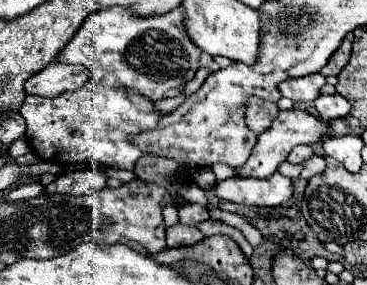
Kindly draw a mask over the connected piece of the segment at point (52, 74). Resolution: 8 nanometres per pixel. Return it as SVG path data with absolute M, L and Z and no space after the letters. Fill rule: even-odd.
M53 61L25 81L25 93L39 97L57 97L65 91L81 89L87 81L89 75L85 67L81 67L77 73L77 65L65 65Z

